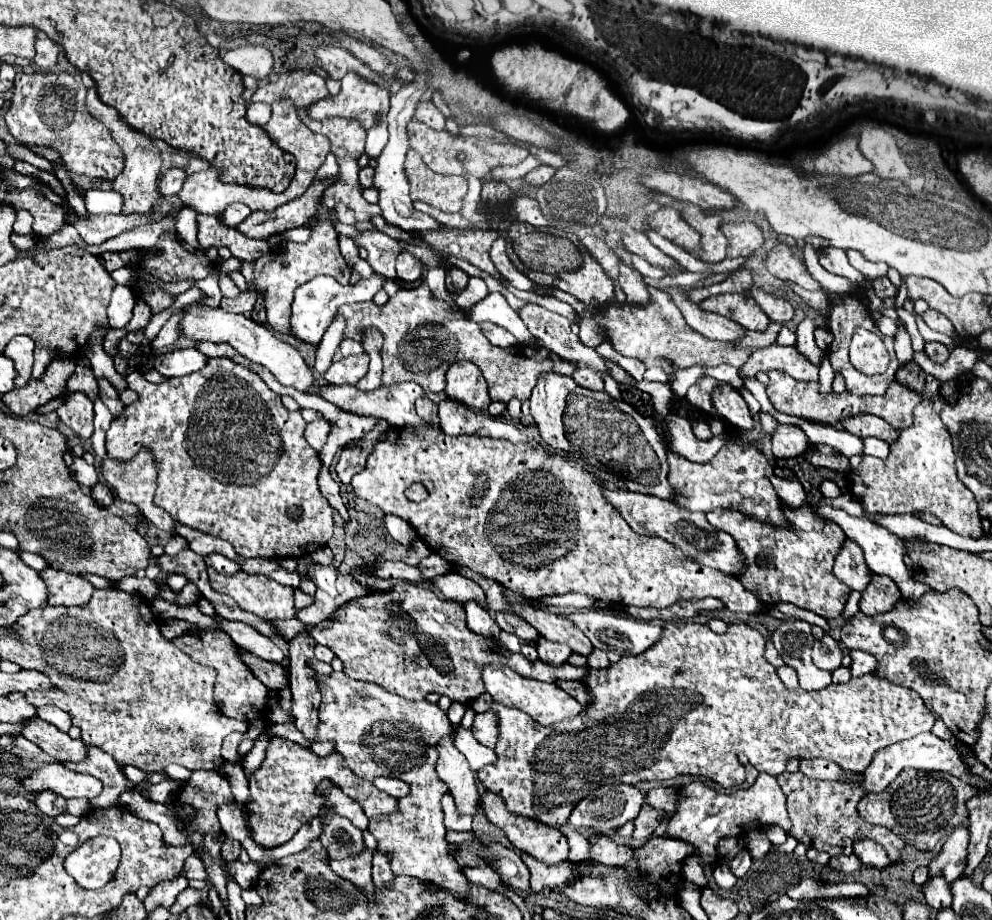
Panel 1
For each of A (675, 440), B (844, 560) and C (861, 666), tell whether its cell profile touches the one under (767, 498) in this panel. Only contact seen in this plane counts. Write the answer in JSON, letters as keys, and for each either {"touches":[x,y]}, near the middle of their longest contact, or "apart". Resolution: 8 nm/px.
{"A":{"touches":[694,461]},"B":"apart","C":"apart"}

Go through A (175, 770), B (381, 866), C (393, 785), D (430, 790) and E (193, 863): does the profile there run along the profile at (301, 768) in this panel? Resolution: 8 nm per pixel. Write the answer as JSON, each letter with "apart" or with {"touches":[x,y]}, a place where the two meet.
{"A":"apart","B":"apart","C":{"touches":[384,792]},"D":{"touches":[350,767]},"E":"apart"}

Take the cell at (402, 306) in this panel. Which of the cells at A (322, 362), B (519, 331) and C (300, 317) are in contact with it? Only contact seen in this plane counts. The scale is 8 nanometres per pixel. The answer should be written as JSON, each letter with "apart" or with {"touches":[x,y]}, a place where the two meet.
{"A":{"touches":[345,323]},"B":{"touches":[470,318]},"C":{"touches":[353,303]}}

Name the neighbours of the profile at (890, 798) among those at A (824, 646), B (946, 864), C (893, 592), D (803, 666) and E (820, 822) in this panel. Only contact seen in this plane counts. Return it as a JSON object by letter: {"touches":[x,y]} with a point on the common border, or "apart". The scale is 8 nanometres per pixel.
{"A":"apart","B":{"touches":[953,829]},"C":"apart","D":"apart","E":{"touches":[877,824]}}

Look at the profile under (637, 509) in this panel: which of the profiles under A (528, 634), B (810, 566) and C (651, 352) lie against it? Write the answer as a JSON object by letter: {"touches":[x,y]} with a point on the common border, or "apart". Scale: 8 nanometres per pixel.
{"A":"apart","B":{"touches":[734,540]},"C":"apart"}

